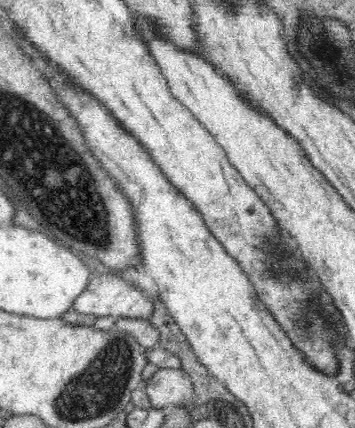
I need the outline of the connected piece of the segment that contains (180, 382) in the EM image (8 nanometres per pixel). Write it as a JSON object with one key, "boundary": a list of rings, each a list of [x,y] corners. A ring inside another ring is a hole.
{"boundary":[[[158,368],[142,390],[148,395],[151,407],[158,410],[165,405],[184,405],[194,395],[192,380],[182,368]]]}

